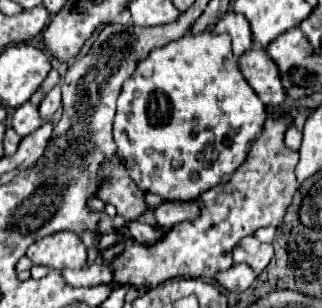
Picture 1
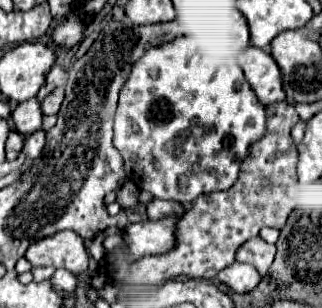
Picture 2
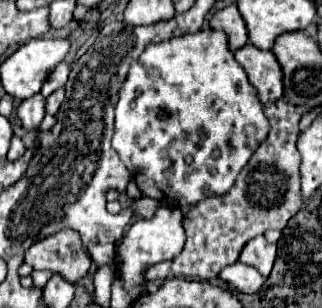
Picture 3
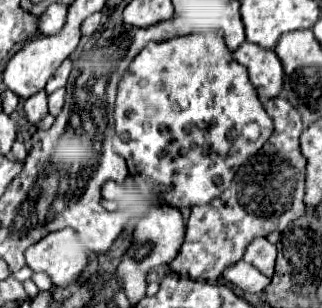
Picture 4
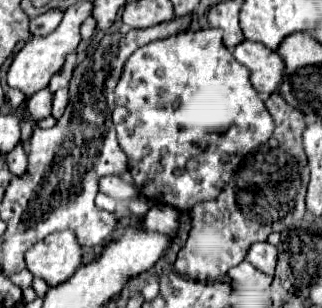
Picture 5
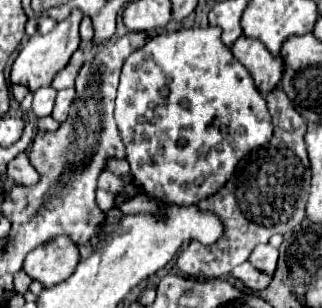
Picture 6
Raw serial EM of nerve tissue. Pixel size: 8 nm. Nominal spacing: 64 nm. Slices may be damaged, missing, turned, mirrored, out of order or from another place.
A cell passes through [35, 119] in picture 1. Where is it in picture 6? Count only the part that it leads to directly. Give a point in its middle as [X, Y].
[45, 98]

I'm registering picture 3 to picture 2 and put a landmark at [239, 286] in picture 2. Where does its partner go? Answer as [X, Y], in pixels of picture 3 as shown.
[239, 286]

